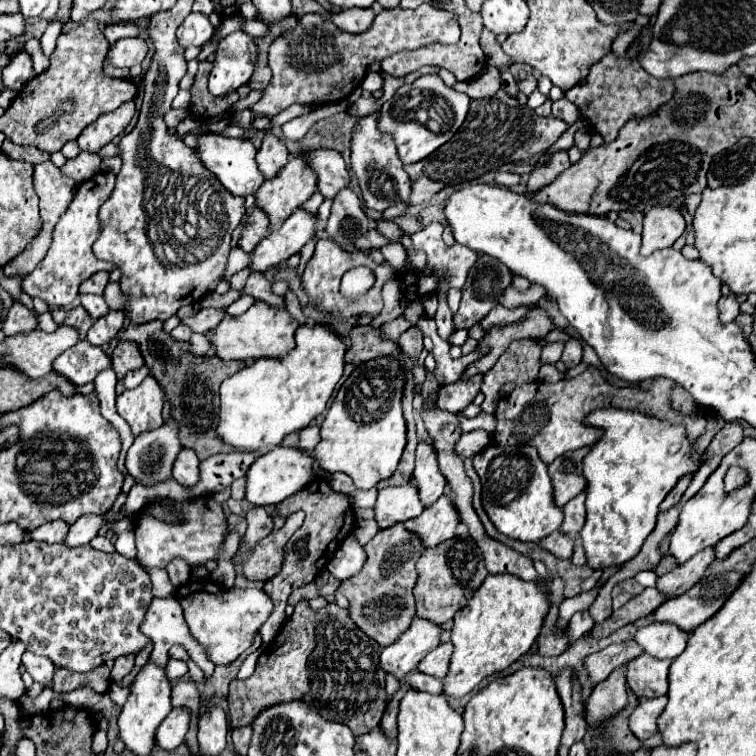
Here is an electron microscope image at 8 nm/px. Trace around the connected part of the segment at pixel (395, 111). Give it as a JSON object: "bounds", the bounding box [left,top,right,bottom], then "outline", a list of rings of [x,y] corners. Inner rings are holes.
{"bounds":[378,74,470,164],"outline":[[[430,74],[430,76],[420,76],[416,82],[406,84],[396,90],[396,94],[382,104],[380,108],[380,118],[378,118],[378,130],[382,134],[390,134],[392,140],[396,142],[400,160],[404,164],[414,164],[428,154],[432,154],[436,148],[440,148],[444,142],[448,142],[456,130],[462,126],[468,106],[470,106],[470,96],[456,92],[454,88],[446,86],[440,76]],[[418,122],[428,122],[428,128]]]}

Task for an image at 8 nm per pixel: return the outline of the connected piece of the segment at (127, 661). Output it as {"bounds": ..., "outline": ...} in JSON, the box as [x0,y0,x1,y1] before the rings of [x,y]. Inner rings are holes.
{"bounds":[112,654,134,684],"outline":[[[132,654],[118,658],[118,660],[114,662],[114,668],[112,668],[112,680],[114,680],[116,684],[120,684],[122,678],[132,670],[132,666],[134,666],[134,656],[132,656]]]}

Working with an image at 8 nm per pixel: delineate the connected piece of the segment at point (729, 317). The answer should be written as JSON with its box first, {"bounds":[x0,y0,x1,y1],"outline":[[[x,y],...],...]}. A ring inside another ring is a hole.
{"bounds":[718,296,740,324],"outline":[[[722,296],[720,302],[718,302],[718,318],[720,318],[720,322],[728,324],[728,322],[732,322],[738,314],[740,314],[740,310],[738,310],[738,302],[734,300],[734,296],[728,296],[728,298]]]}

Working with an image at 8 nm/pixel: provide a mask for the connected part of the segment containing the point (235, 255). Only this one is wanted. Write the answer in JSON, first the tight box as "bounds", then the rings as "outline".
{"bounds":[224,246,250,280],"outline":[[[234,246],[232,252],[230,252],[230,258],[228,258],[228,268],[226,268],[228,276],[224,276],[224,280],[230,280],[230,276],[232,276],[234,272],[246,268],[248,262],[250,262],[250,256],[248,256],[244,250],[240,250],[238,246]]]}

